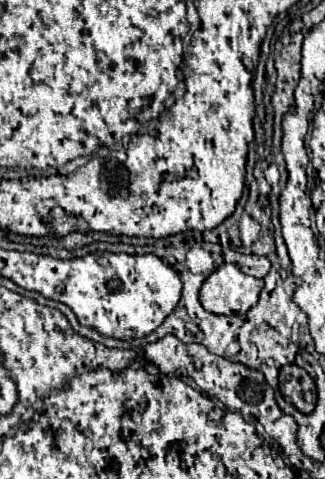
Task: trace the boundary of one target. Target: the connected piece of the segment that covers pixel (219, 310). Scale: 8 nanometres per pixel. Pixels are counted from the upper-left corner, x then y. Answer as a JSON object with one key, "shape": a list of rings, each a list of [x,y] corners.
{"shape":[[[221,264],[201,286],[199,300],[213,314],[243,314],[257,304],[263,280],[245,274],[237,264]]]}

